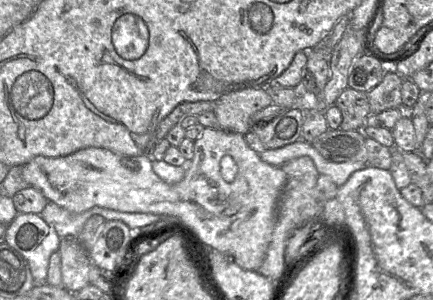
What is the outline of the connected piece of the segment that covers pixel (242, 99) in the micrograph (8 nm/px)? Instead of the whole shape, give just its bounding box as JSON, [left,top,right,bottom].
[213,88,272,135]

